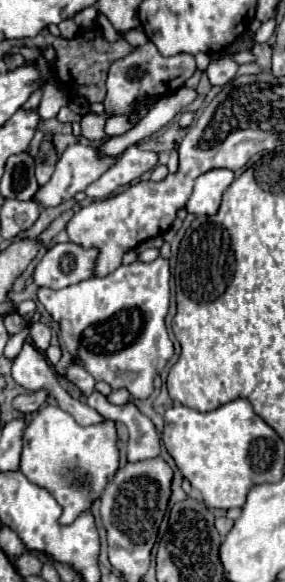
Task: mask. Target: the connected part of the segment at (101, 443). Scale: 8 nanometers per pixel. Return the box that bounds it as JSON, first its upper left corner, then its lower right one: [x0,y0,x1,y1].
[21,406,119,524]

